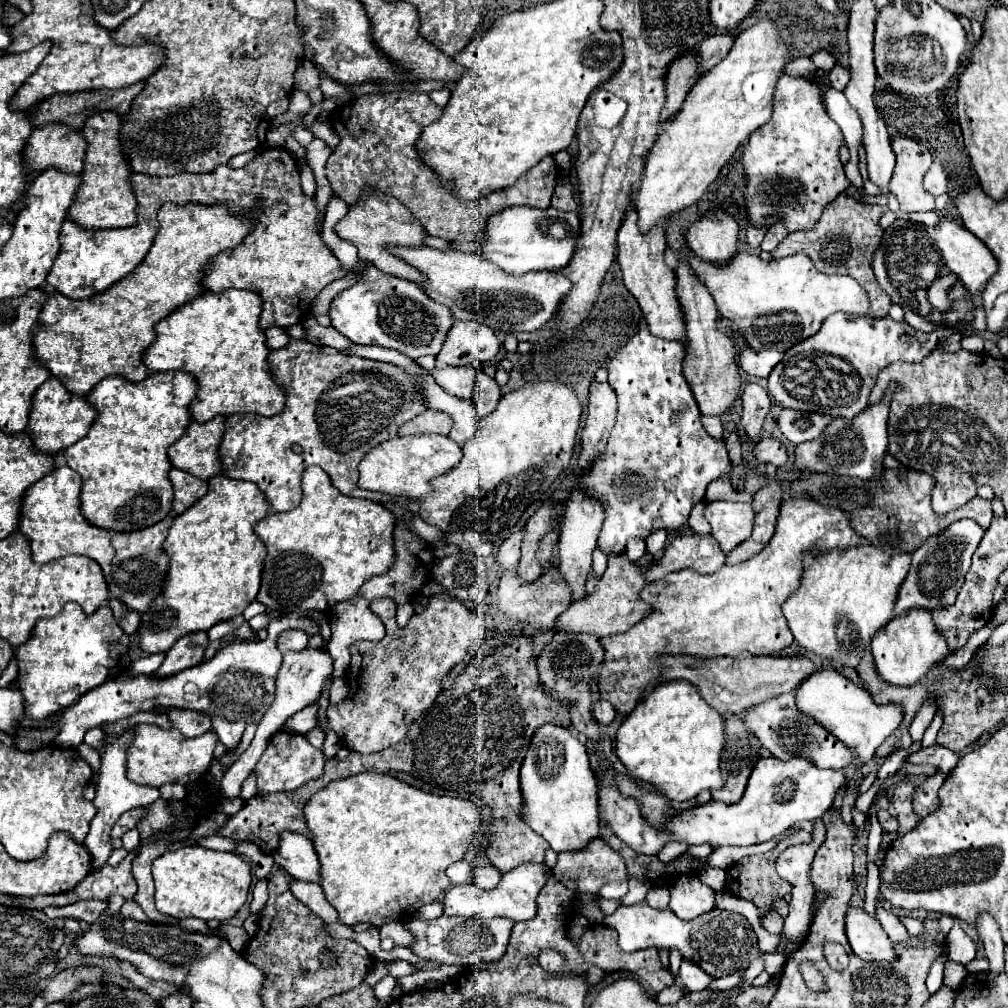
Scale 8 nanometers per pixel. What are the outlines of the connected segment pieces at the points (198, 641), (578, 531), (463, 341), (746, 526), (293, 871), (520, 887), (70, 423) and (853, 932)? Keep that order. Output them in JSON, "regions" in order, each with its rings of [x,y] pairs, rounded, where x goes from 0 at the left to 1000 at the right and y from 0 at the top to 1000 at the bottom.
{"regions":[[[[192,626],[183,630],[179,636],[175,636],[175,640],[169,646],[165,646],[163,658],[151,672],[165,674],[179,666],[194,662],[196,658],[200,658],[200,648],[204,640],[206,640],[206,630],[202,626]]],[[[569,487],[562,499],[560,509],[560,529],[556,529],[554,537],[554,566],[565,582],[567,596],[575,596],[577,592],[581,592],[581,576],[587,561],[587,547],[591,545],[591,535],[599,517],[599,505],[595,505],[595,501],[591,501],[591,497],[587,497],[579,489]]],[[[452,318],[444,330],[444,338],[440,338],[438,348],[433,352],[433,364],[444,364],[444,362],[460,364],[460,362],[468,362],[470,358],[484,360],[494,352],[496,344],[498,340],[488,324],[474,318]]],[[[708,497],[700,501],[700,513],[706,521],[706,533],[710,533],[720,549],[746,531],[748,505],[744,499]]],[[[280,826],[278,842],[274,842],[272,854],[284,862],[292,872],[317,876],[317,854],[308,832],[296,826]]],[[[516,858],[516,862],[508,862],[498,868],[498,874],[488,884],[478,884],[470,874],[460,878],[450,878],[442,886],[440,906],[442,910],[508,910],[510,914],[524,914],[532,910],[532,890],[544,874],[548,864],[540,858]]],[[[50,374],[48,378],[44,378],[44,382],[40,382],[32,398],[34,406],[32,418],[28,418],[28,430],[32,432],[36,445],[46,449],[60,449],[65,443],[79,438],[95,416],[95,406],[91,404],[91,400],[87,400],[87,396],[81,392],[71,392],[58,374]]],[[[843,898],[839,904],[839,928],[849,949],[857,953],[887,953],[889,943],[873,914],[855,900]]]]}

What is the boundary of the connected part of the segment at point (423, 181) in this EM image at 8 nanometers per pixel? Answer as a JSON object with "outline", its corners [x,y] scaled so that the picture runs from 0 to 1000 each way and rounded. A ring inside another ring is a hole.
{"outline":[[[403,88],[357,94],[347,104],[339,106],[333,114],[329,110],[327,122],[337,134],[337,146],[329,150],[323,162],[323,174],[329,189],[345,203],[357,199],[365,188],[389,193],[399,203],[403,203],[415,219],[419,219],[427,233],[456,241],[474,239],[474,235],[482,229],[484,217],[504,205],[546,205],[546,195],[552,186],[552,176],[548,178],[550,156],[540,156],[508,186],[488,189],[472,199],[454,197],[448,184],[440,182],[435,172],[419,160],[419,152],[413,148],[413,140],[417,138],[419,128],[437,116],[438,106],[431,104],[423,92],[411,92]]]}

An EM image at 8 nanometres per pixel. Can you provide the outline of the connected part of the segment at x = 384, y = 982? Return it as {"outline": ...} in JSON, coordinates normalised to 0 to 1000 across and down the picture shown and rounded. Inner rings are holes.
{"outline":[[[388,968],[379,970],[372,978],[371,984],[377,993],[387,994],[389,984],[393,978],[393,971]]]}

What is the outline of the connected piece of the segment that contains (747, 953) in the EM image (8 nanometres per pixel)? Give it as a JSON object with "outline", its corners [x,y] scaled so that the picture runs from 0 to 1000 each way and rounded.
{"outline":[[[627,898],[627,900],[615,900],[613,906],[599,910],[597,914],[603,920],[609,920],[613,924],[613,938],[619,943],[633,943],[639,939],[651,939],[651,941],[673,941],[679,951],[687,951],[694,961],[698,961],[706,969],[720,969],[726,965],[738,963],[746,953],[758,951],[758,963],[762,963],[766,969],[774,963],[774,959],[780,953],[778,945],[754,945],[750,926],[746,924],[740,910],[712,902],[708,900],[702,906],[696,906],[688,914],[679,914],[671,910],[665,902],[647,902],[643,898]]]}

